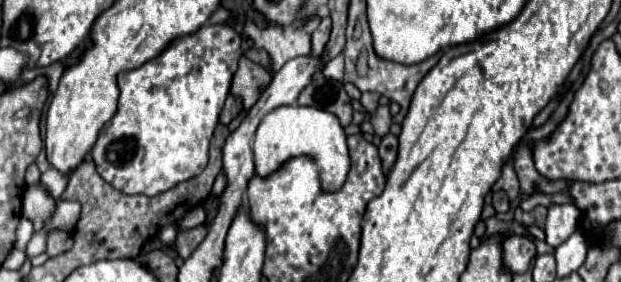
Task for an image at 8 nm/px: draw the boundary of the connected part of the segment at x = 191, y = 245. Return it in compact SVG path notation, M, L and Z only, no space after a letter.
M200 225L200 227L194 227L194 229L178 229L178 237L176 237L176 251L182 259L190 257L190 253L198 247L198 243L206 237L208 229L206 225Z

